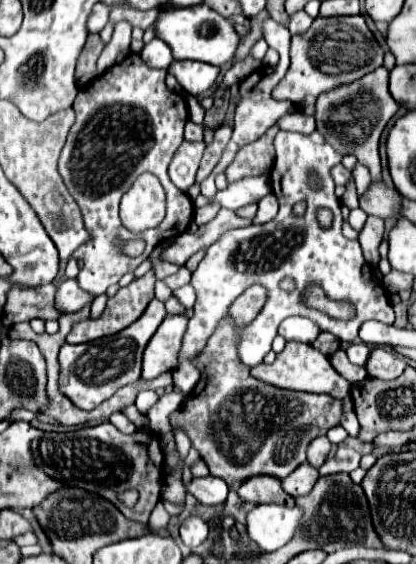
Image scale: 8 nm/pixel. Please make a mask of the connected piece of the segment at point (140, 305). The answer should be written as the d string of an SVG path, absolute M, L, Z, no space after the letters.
M150 269L144 277L138 277L128 287L118 289L118 293L108 299L104 313L98 319L88 317L86 321L76 323L66 341L69 344L88 343L132 325L154 299L154 281L156 277Z

